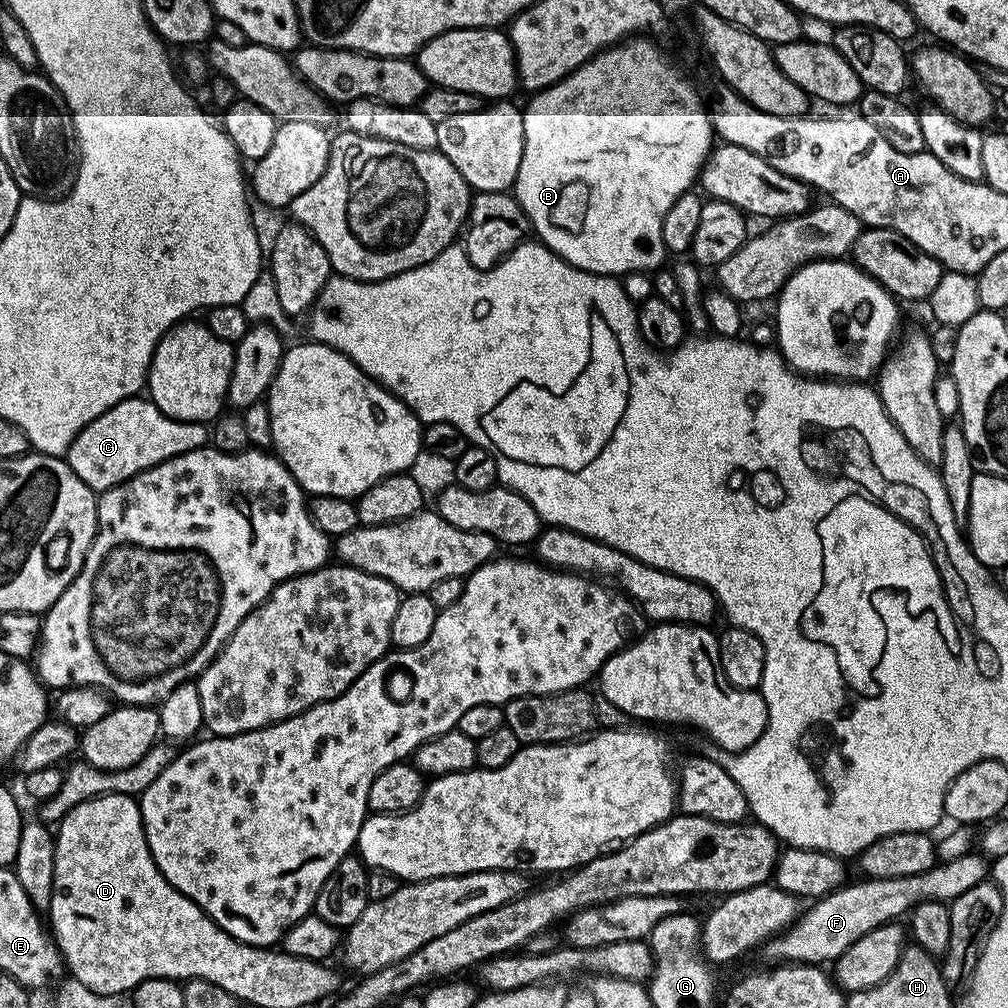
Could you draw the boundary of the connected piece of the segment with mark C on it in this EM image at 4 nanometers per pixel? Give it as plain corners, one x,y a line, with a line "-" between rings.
133,398
118,402
118,406
87,424
74,438
66,459
78,479
99,494
178,454
203,448
209,440
210,432
204,424
175,420
162,414
151,400

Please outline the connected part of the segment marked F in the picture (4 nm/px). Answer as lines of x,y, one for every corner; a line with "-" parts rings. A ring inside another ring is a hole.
971,850
960,858
937,863
935,868
913,876
882,878
881,880
861,879
861,884
845,883
844,887
820,897
808,909
797,915
796,921
784,929
779,936
773,936
763,945
772,962
791,962
794,964
827,965
835,962
858,938
870,934
879,924
891,924
901,919
900,915
911,913
923,900
942,900
951,902
958,894
966,894
978,886
989,875
990,864
979,851

